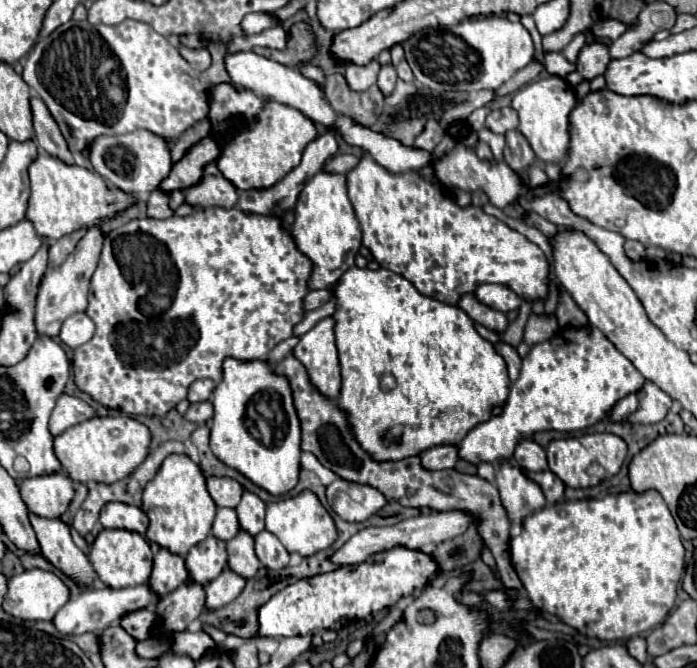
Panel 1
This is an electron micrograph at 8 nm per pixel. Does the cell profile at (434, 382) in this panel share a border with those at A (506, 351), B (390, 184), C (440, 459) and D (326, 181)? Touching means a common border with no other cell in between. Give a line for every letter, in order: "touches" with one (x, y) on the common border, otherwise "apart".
A: touches (504, 362)
B: touches (416, 288)
C: touches (437, 445)
D: touches (344, 272)

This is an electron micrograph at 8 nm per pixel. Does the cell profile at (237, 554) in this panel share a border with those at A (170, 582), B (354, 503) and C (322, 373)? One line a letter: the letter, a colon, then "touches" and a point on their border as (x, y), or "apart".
A: apart
B: apart
C: apart

